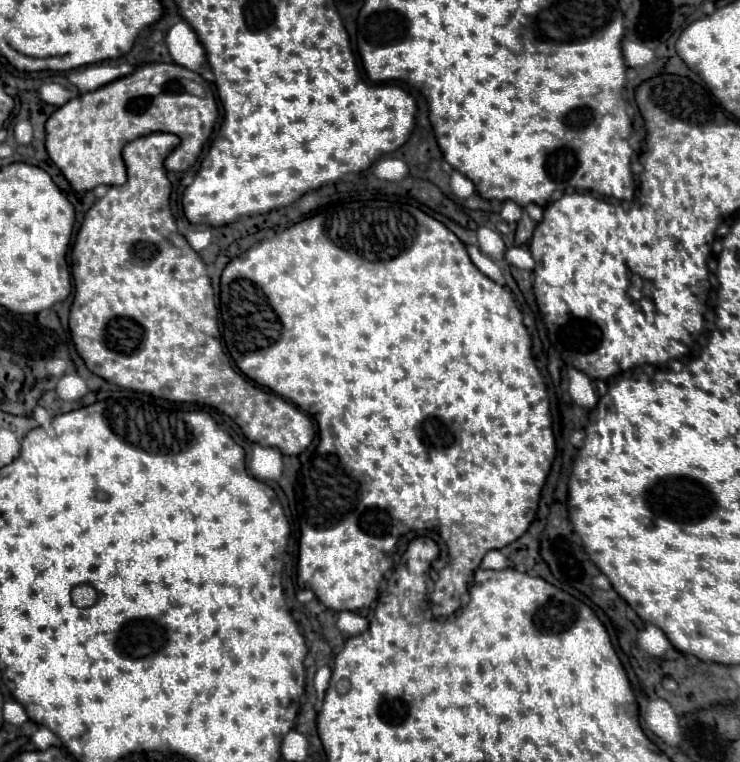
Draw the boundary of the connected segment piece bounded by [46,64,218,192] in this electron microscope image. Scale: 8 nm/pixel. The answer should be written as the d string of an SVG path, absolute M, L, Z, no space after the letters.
M146 64L104 88L72 98L48 118L46 150L76 192L86 192L100 184L125 184L127 172L122 148L140 136L152 134L152 130L170 132L182 140L164 162L167 171L184 172L198 160L202 144L206 144L214 130L218 106L212 94L198 98L188 92L178 92L178 78L192 78L206 84L198 72L188 68L176 64Z

